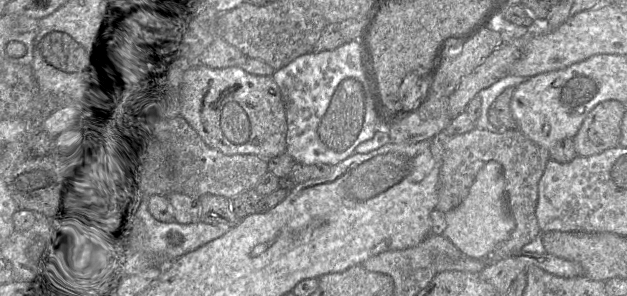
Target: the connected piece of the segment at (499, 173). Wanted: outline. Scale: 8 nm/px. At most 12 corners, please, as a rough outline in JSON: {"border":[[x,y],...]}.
{"border":[[486,163],[445,213],[446,237],[481,259],[509,238],[502,165]]}

